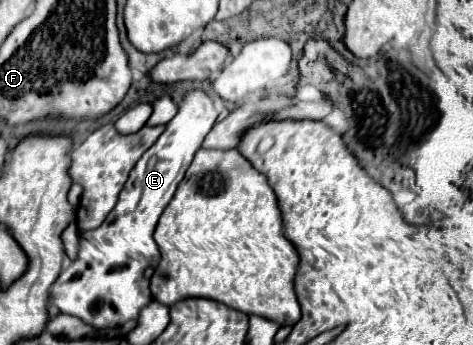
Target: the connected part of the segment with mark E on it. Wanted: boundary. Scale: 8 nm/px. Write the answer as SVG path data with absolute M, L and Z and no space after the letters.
M190 91L184 95L176 117L130 171L118 203L106 221L98 229L80 233L78 257L54 281L50 303L54 303L62 313L74 315L96 329L120 327L130 319L138 319L142 307L152 301L150 283L144 277L144 271L148 267L156 267L162 259L154 241L158 219L174 197L178 183L184 179L194 153L202 147L202 141L212 129L216 117L218 109L204 91Z

